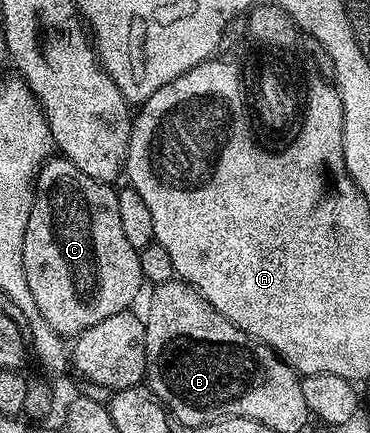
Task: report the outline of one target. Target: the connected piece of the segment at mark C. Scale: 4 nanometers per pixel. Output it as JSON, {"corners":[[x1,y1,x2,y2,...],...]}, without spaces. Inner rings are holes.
{"corners":[[63,157,49,158,36,174,30,221,26,225,26,241,22,245,22,265,26,269,26,285,30,285,30,293,34,297,34,305,38,305,42,317,46,317,46,325,54,329,57,335,75,337,81,335,90,325,98,325,98,321,106,321,106,317,114,317,114,313,122,313,133,306,140,286,145,286,146,280,140,264,140,253,137,247,126,241,126,233,122,229,122,217,118,217,118,197,116,191,109,184,99,183,94,177,86,177,82,169,74,166,69,159]]}

